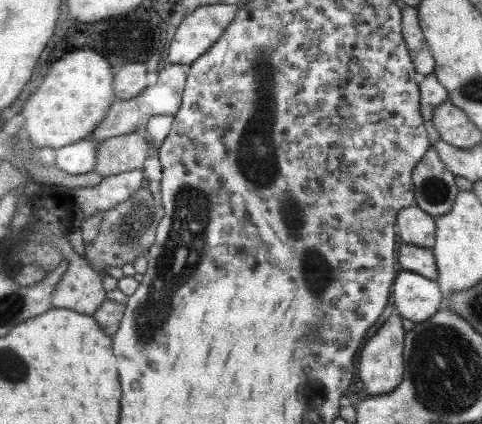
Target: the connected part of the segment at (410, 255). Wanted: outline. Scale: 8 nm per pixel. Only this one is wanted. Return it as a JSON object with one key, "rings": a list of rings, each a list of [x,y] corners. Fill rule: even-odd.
{"rings":[[[401,243],[399,246],[399,263],[405,271],[418,272],[427,279],[438,279],[438,264],[432,248],[417,247]]]}

